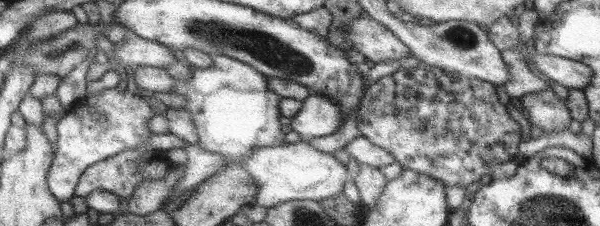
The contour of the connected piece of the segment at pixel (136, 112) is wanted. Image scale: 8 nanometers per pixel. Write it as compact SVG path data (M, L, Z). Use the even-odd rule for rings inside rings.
M118 87L90 93L62 113L56 127L59 133L54 164L48 173L48 182L52 194L62 202L68 202L76 196L76 187L80 178L93 164L128 150L141 148L153 136L150 121L156 113L144 96L135 96Z

